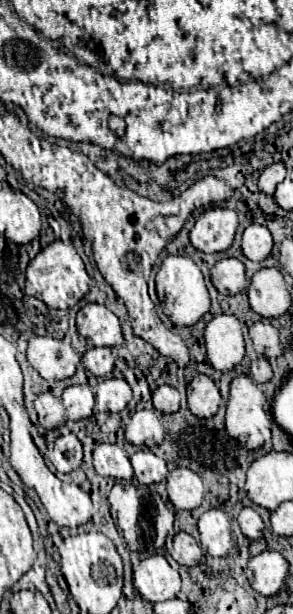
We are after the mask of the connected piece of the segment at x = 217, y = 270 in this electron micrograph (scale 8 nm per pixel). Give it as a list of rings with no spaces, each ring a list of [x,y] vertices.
[[[222,259],[212,267],[212,283],[222,295],[236,295],[246,287],[244,265],[238,259]]]

